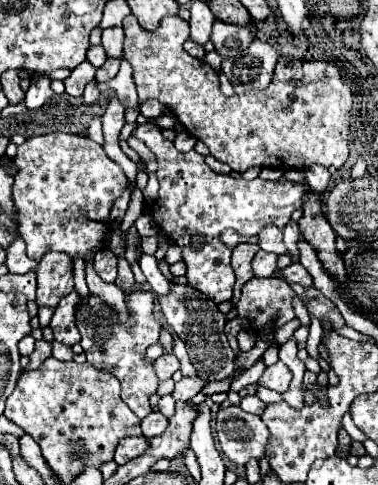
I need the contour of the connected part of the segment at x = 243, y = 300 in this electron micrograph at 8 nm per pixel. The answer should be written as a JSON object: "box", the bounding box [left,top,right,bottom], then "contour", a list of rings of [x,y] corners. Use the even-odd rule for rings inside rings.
{"box":[237,278,295,332],"contour":[[[251,278],[241,288],[237,302],[237,316],[249,320],[249,328],[255,332],[271,326],[279,326],[295,320],[293,288],[279,278]]]}

